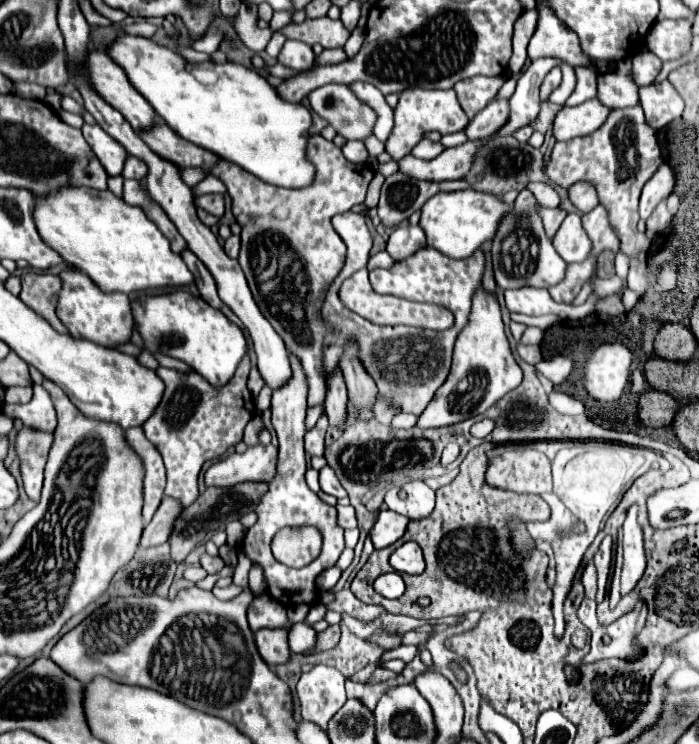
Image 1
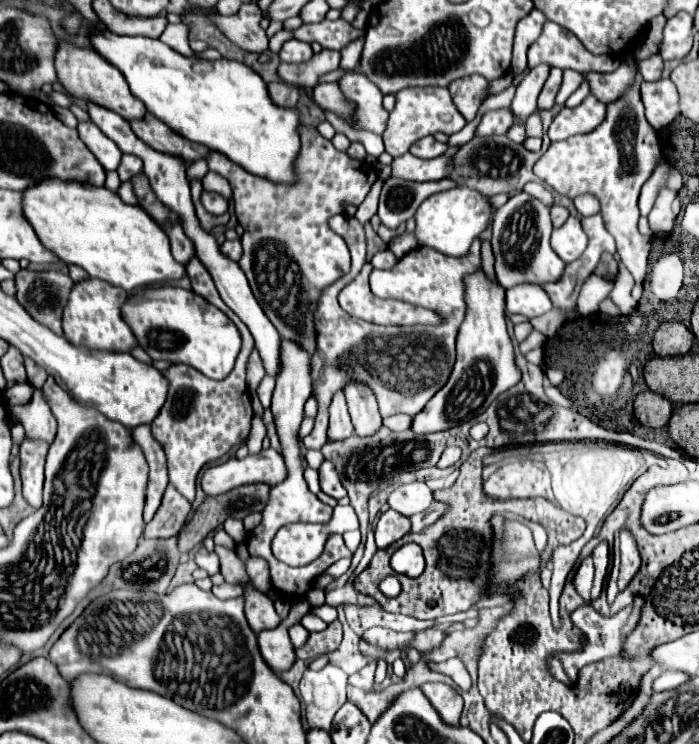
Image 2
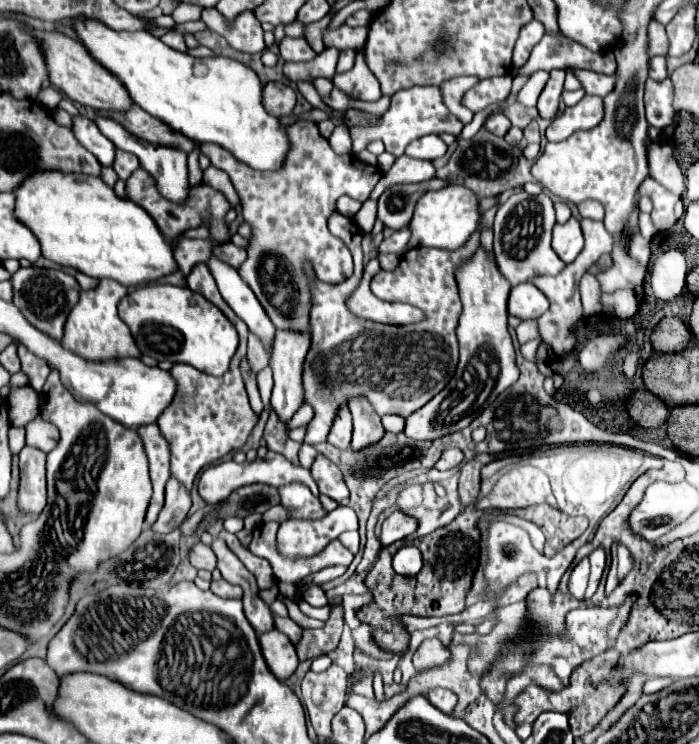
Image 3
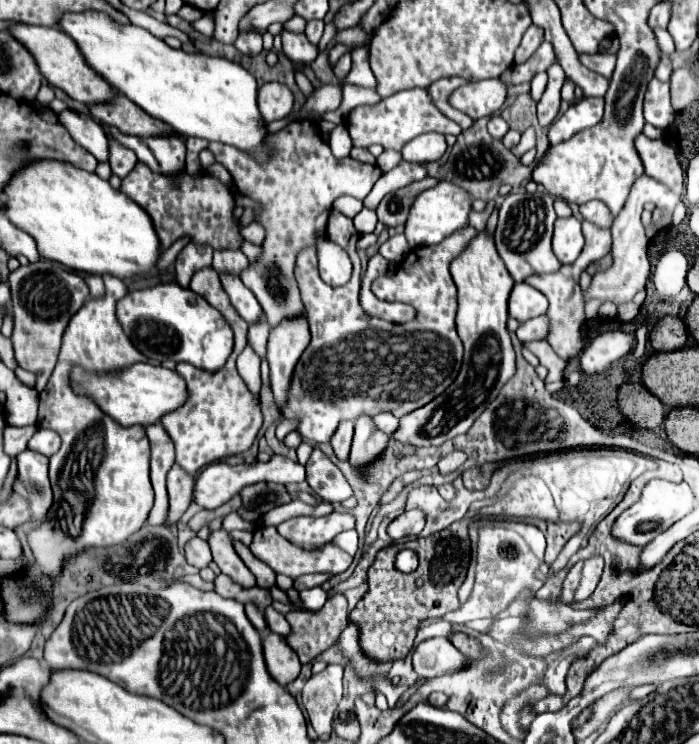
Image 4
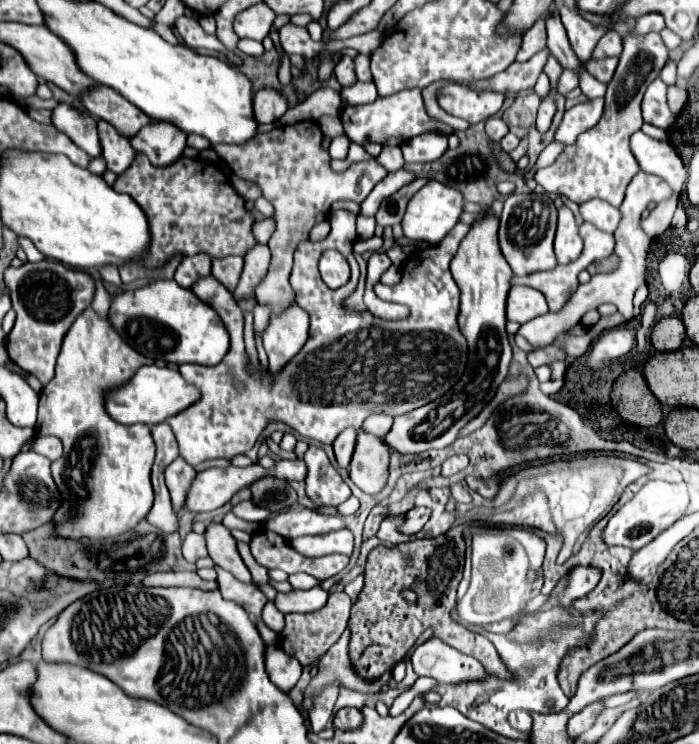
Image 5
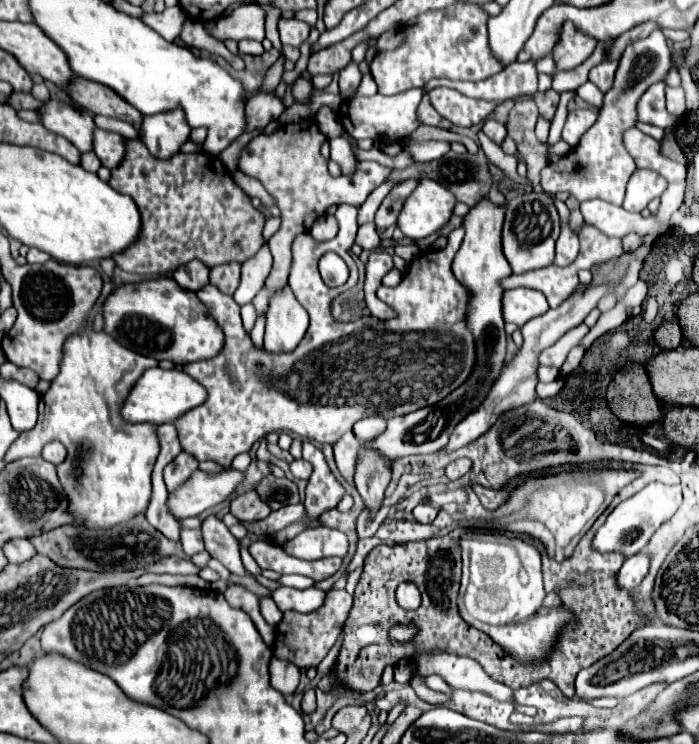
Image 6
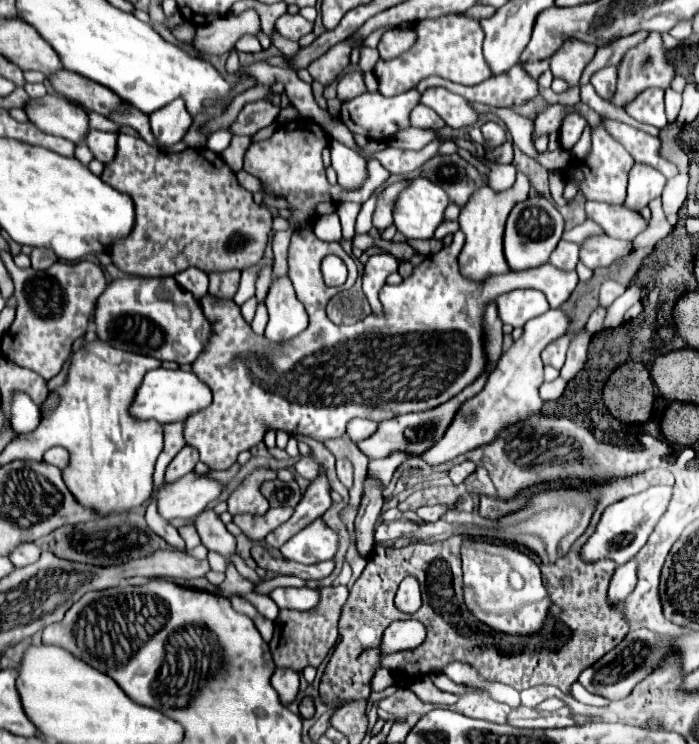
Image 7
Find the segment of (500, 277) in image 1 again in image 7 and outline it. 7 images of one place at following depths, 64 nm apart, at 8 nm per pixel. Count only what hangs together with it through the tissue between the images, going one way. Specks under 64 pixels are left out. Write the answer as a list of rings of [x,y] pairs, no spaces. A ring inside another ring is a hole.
[[[534,196],[528,198],[526,202],[518,202],[508,216],[506,232],[504,232],[504,256],[508,266],[512,270],[528,270],[528,268],[542,266],[544,262],[548,262],[548,256],[556,248],[562,230],[564,230],[564,218],[560,216],[560,212],[550,200],[542,196]]]

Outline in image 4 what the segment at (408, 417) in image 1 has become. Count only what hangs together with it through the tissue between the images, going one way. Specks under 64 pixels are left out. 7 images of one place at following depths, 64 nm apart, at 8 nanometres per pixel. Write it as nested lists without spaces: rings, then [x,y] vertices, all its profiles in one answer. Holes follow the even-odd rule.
[[[384,412],[384,414],[376,414],[376,416],[372,416],[372,422],[374,422],[374,426],[376,426],[378,430],[382,430],[384,434],[390,436],[390,434],[396,430],[398,418],[392,416],[392,414],[388,414],[388,412]]]

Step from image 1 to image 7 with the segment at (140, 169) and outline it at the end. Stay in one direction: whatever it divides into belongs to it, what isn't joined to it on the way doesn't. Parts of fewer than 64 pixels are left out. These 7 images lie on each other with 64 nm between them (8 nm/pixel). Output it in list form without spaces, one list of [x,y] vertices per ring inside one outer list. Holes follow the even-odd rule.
[[[90,130],[86,136],[86,144],[92,150],[94,158],[100,162],[112,160],[116,152],[116,134],[114,132],[102,132],[102,130]]]

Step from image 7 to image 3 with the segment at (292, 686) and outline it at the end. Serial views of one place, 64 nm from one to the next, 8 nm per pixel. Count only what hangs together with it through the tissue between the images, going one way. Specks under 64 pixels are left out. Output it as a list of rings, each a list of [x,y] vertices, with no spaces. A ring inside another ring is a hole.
[[[272,629],[266,634],[260,634],[260,646],[262,646],[262,654],[266,658],[270,672],[280,682],[288,680],[296,672],[298,656],[296,656],[294,644],[288,640],[288,636]]]

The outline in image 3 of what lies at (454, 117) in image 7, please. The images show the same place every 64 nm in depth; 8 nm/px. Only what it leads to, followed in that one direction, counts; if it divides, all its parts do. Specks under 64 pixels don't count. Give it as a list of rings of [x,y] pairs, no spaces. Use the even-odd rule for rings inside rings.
[[[510,74],[480,80],[474,88],[470,88],[462,96],[462,106],[472,110],[474,114],[482,112],[492,104],[500,104],[510,94],[510,86],[512,86],[512,76]]]

